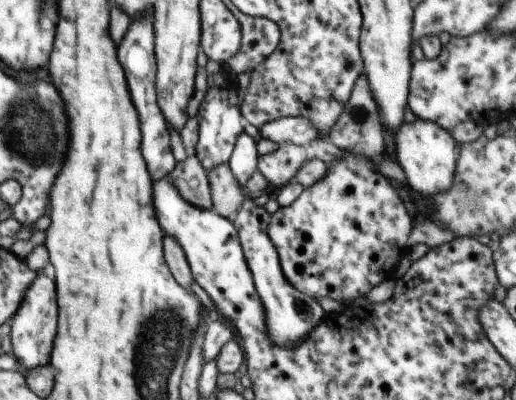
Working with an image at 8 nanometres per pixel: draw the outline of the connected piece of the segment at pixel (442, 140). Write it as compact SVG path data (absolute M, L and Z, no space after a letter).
M415 119L411 123L403 123L395 133L395 157L407 175L407 183L411 191L417 191L425 197L449 191L455 181L455 167L457 167L457 151L455 139L451 133L437 123Z

